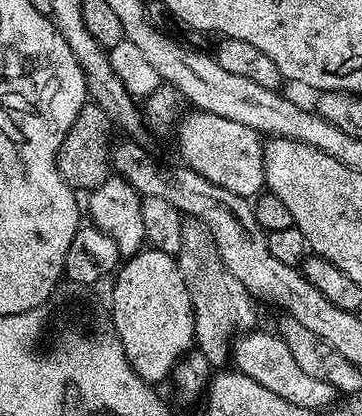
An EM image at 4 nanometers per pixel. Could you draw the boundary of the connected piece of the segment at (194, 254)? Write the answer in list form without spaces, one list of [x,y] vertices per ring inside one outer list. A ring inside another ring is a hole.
[[[187,216],[180,231],[180,251],[176,254],[180,267],[180,275],[184,278],[184,287],[190,296],[194,308],[194,345],[208,359],[211,367],[222,367],[231,360],[232,342],[236,335],[253,330],[258,321],[258,313],[254,310],[256,299],[224,267],[216,242],[208,227],[194,217]]]

